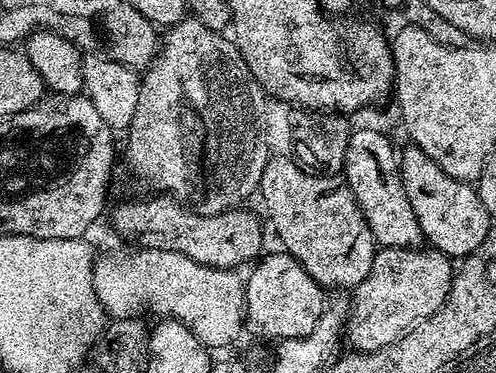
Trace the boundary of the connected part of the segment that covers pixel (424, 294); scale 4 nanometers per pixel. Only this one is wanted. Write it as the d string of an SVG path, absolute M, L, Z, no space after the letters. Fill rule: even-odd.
M381 247L376 250L371 273L353 291L355 297L345 323L346 342L350 342L354 346L352 348L361 353L377 351L379 348L389 347L415 324L434 315L445 304L453 287L455 267L451 263L448 256L430 247Z

